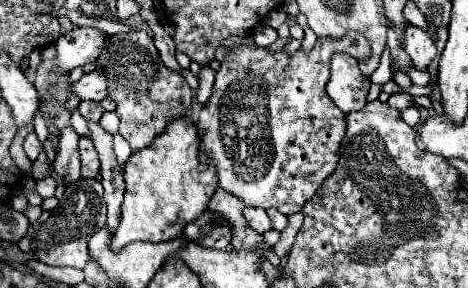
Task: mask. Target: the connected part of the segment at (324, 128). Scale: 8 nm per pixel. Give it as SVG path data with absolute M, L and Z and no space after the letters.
M349 31L339 41L319 39L309 55L303 55L301 51L295 55L271 53L255 43L229 49L229 57L217 71L213 95L199 115L199 159L217 167L221 187L227 193L243 199L245 207L273 207L285 215L299 213L315 195L321 181L335 171L339 161L339 145L345 135L345 115L325 95L329 61L335 51L345 51L355 59L365 59L371 53L371 47L363 35Z

